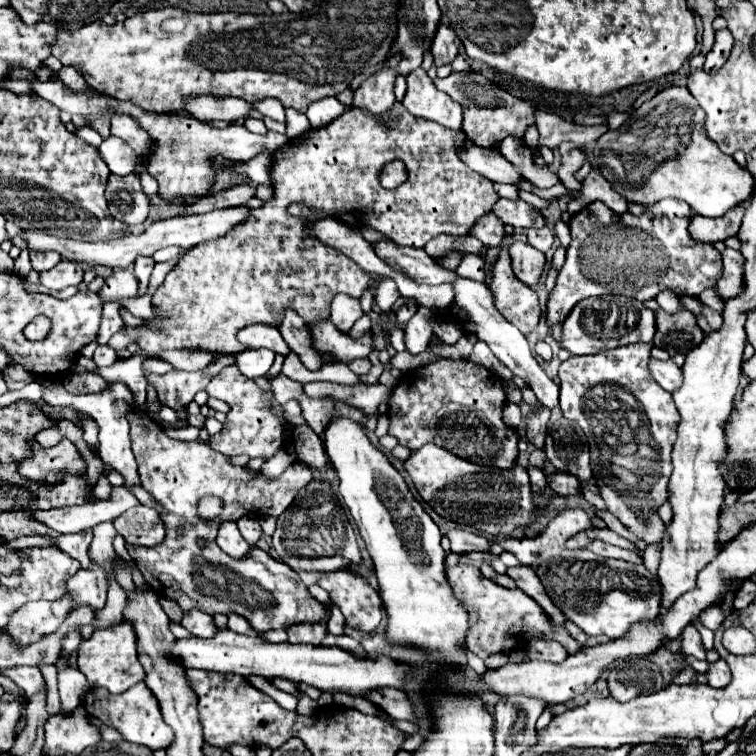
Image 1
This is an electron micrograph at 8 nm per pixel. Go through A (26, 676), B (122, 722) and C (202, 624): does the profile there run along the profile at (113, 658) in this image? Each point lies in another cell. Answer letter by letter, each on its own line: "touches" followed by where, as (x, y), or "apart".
A: apart
B: touches (116, 693)
C: apart

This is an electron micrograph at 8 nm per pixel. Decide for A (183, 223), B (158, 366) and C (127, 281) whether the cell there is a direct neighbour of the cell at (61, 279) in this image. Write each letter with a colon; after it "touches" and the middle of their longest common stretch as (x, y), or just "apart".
A: touches (75, 261)
B: apart
C: apart

